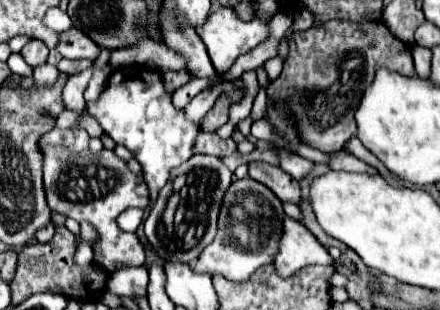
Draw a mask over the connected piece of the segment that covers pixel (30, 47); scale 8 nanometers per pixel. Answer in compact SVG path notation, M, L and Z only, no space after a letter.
M33 38L29 44L25 44L25 46L21 48L19 54L23 56L23 60L25 60L31 68L35 68L37 64L45 64L47 54L49 54L49 48L45 46L43 40L35 40L35 38Z

